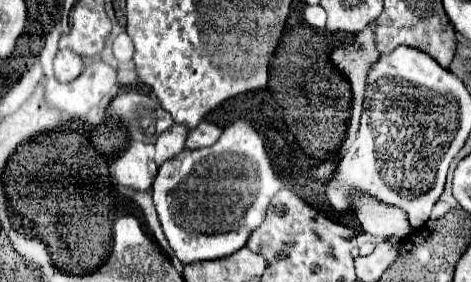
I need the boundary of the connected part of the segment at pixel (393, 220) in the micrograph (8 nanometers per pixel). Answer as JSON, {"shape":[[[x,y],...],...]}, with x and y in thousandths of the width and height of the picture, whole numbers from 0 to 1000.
{"shape":[[[754,681],[749,730],[749,759],[762,780],[766,809],[788,837],[851,851],[877,816],[864,759],[851,738],[826,730],[783,688]]]}

